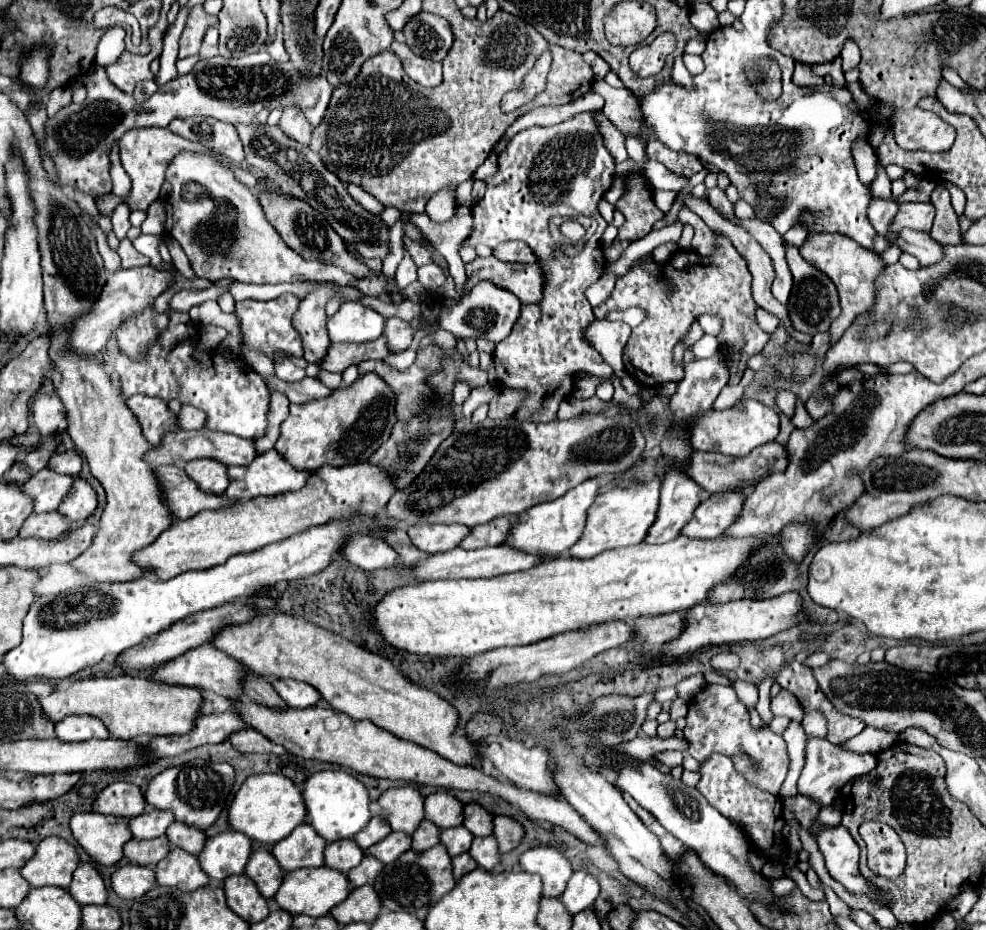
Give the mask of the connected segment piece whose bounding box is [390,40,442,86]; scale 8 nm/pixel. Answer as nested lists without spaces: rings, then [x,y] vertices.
[[[394,40],[394,44],[390,48],[398,52],[398,58],[402,60],[406,74],[412,80],[416,80],[418,84],[438,86],[442,82],[442,62],[420,58],[404,42],[398,42],[398,40]]]

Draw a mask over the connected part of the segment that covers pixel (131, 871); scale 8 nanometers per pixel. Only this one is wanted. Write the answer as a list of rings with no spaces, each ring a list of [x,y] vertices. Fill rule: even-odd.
[[[128,864],[112,874],[112,888],[120,898],[142,898],[146,890],[156,888],[156,876],[152,868]]]

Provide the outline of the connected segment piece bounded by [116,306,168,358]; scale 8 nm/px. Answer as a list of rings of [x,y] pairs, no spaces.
[[[154,306],[144,308],[140,314],[130,316],[116,332],[116,340],[120,350],[126,356],[140,358],[146,350],[146,344],[152,344],[156,336],[166,330],[168,314],[158,314]]]

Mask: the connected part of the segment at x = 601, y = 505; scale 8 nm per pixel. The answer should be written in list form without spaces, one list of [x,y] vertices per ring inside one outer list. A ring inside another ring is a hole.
[[[658,478],[648,484],[630,484],[628,488],[614,486],[614,488],[602,490],[588,512],[582,538],[568,550],[568,554],[574,558],[592,558],[604,550],[640,544],[648,534],[648,528],[656,520],[658,498],[660,498]]]

